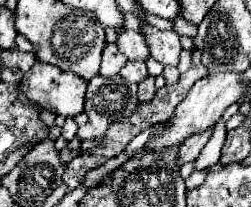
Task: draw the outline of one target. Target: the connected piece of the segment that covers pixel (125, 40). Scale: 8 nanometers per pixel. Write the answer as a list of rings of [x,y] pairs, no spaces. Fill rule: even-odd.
[[[123,29],[117,33],[117,49],[127,57],[127,59],[141,59],[145,61],[149,57],[149,49],[145,45],[145,39],[141,33]]]

